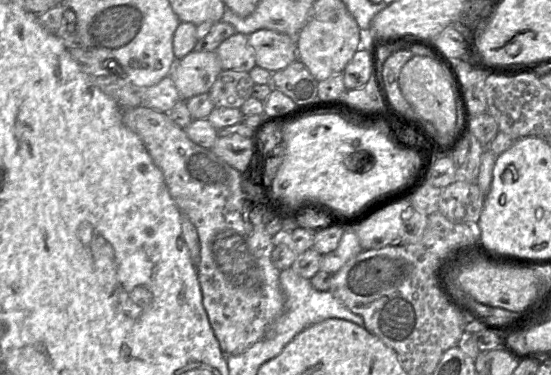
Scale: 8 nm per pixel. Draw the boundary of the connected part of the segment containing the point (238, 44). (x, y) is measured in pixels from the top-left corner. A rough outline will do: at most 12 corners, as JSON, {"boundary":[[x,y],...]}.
{"boundary":[[235,33],[215,52],[224,70],[256,66],[247,35]]}

